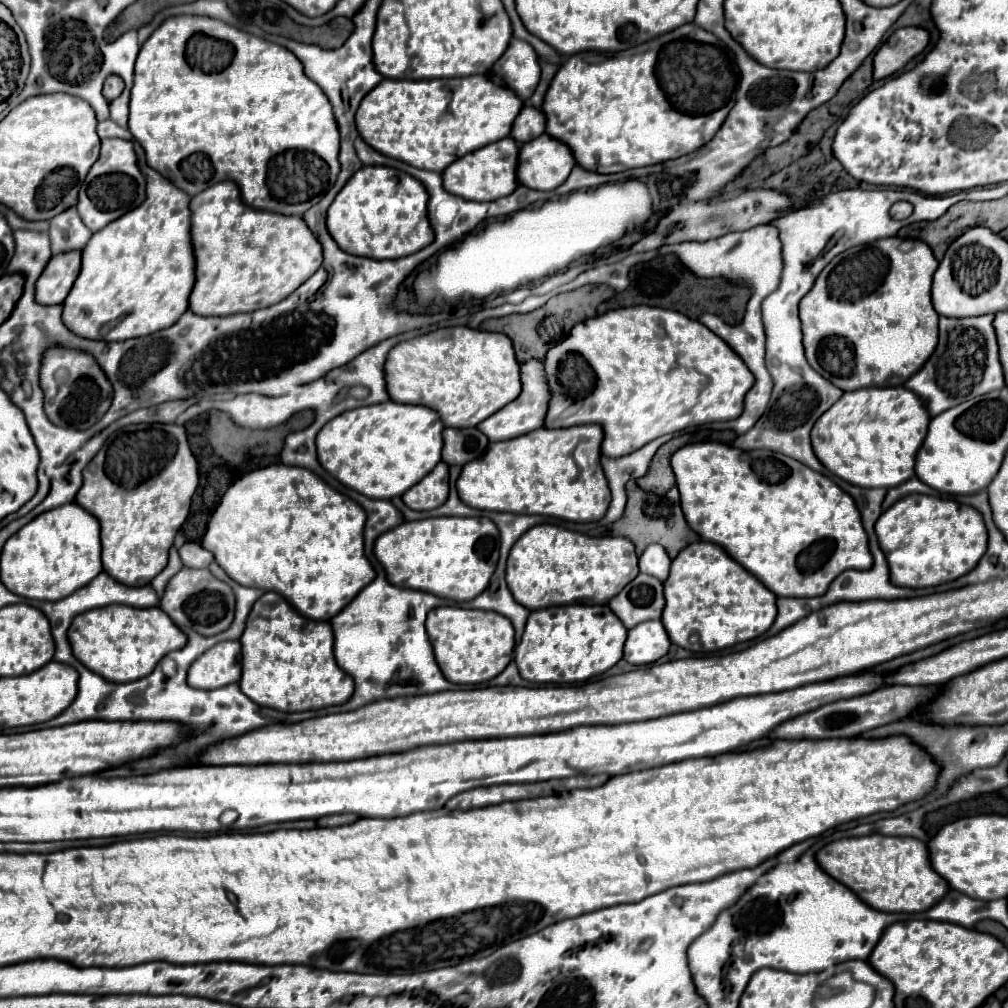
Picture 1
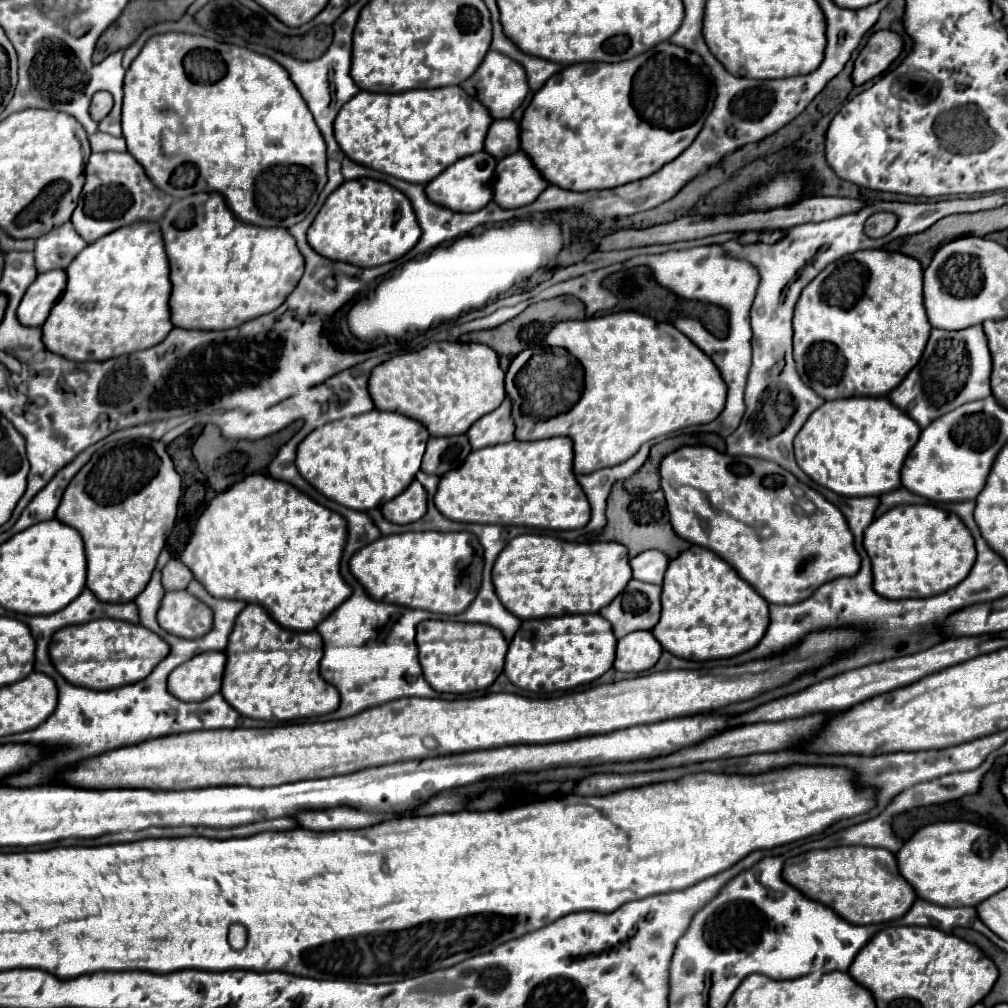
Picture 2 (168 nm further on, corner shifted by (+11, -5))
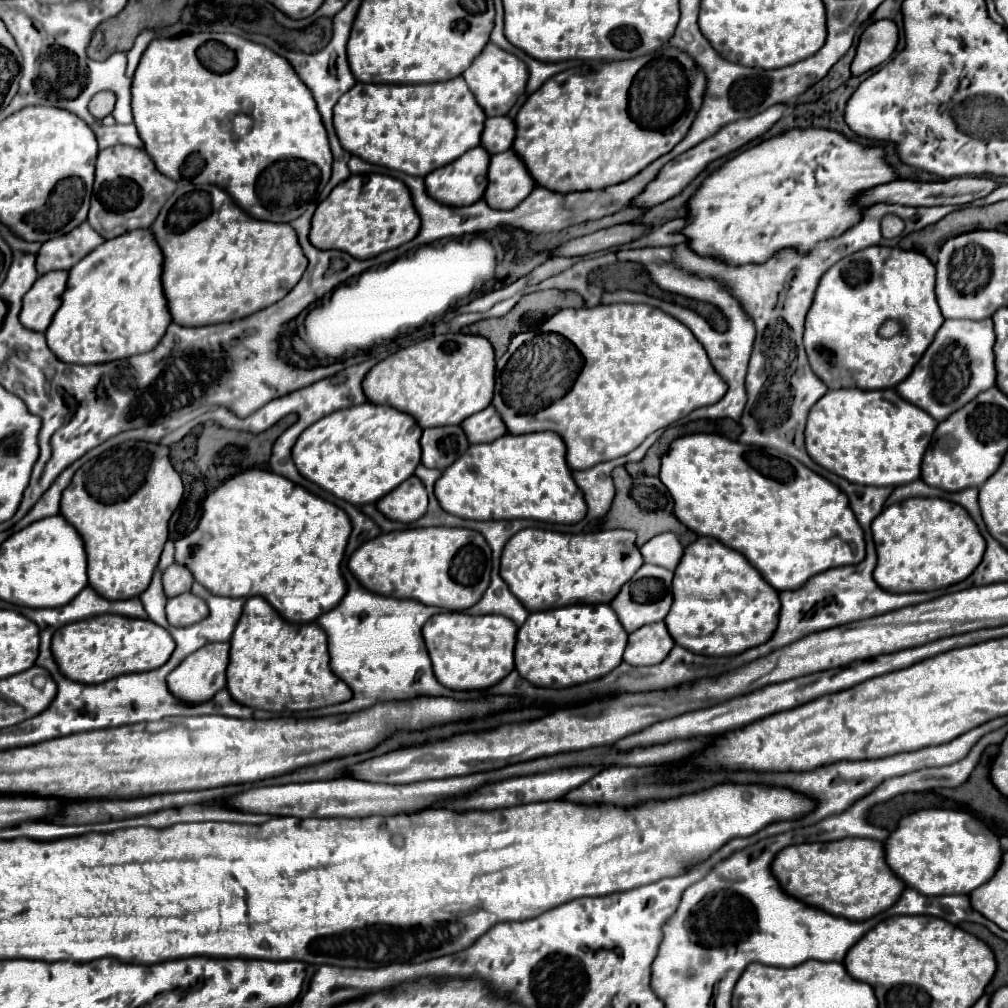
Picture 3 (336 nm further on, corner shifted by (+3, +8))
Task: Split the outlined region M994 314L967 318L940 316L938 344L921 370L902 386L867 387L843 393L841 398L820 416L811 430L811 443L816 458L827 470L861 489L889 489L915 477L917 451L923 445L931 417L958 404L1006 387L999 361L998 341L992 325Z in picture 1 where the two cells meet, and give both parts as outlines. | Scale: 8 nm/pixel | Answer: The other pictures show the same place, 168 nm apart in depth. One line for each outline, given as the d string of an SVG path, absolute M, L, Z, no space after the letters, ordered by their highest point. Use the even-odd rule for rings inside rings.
M994 314L967 318L940 316L938 344L921 370L904 385L925 404L930 417L953 406L1006 387L1002 364L999 361L998 341L992 325Z
M905 385L867 387L843 393L811 430L816 458L827 470L861 489L889 489L915 477L917 451L931 420L921 398Z

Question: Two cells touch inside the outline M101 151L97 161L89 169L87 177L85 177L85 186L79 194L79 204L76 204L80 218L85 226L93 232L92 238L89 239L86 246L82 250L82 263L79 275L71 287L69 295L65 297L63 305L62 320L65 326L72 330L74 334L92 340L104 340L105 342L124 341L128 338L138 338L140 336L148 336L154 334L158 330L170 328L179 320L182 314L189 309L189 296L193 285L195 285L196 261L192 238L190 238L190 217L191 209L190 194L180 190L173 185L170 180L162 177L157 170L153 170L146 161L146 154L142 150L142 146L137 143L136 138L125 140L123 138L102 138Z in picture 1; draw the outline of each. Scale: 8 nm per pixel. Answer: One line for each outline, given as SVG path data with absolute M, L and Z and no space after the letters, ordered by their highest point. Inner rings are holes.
M102 138L97 161L85 177L85 186L76 204L80 218L93 233L105 228L113 220L140 206L146 198L146 178L138 166L133 143L123 138Z
M131 137L130 141L135 149L138 166L146 178L146 198L140 206L92 234L82 250L79 275L62 303L65 326L74 334L87 339L124 341L170 328L189 309L189 296L195 285L196 261L190 238L191 196L147 164L146 154L136 138Z

